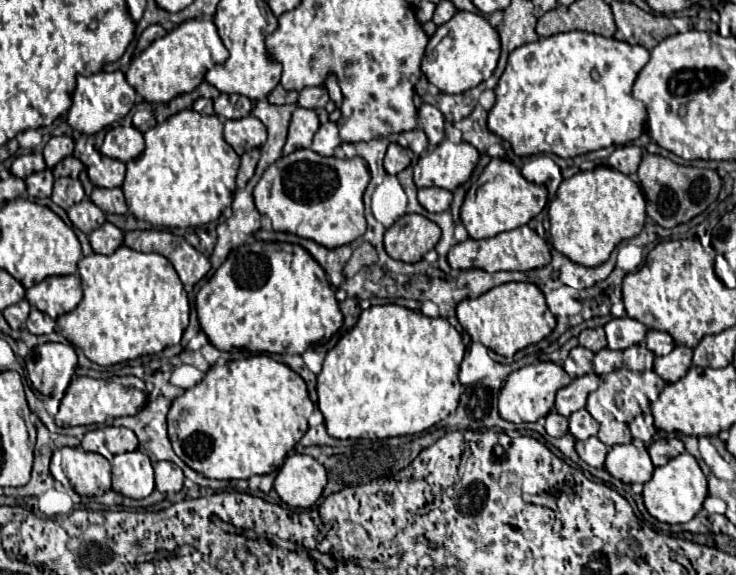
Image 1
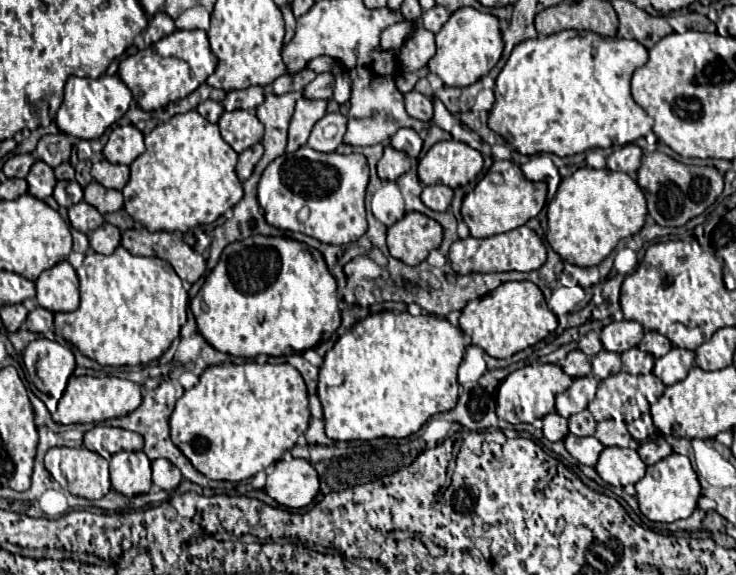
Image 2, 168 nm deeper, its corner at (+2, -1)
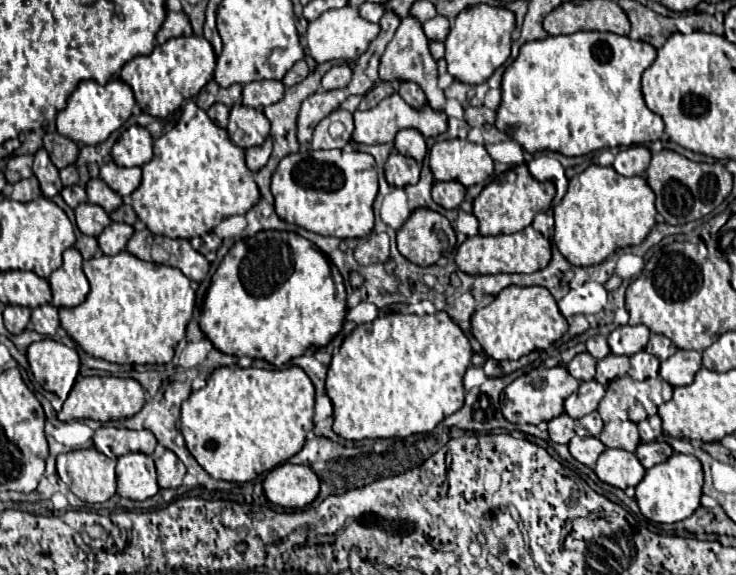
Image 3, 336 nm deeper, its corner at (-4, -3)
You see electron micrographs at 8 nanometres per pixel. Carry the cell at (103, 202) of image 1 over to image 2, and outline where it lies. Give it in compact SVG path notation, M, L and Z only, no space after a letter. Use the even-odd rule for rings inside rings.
M91 182L85 188L83 200L91 206L97 206L97 210L101 210L101 214L117 212L123 208L123 194L119 190L109 190L109 188L101 186L99 182Z

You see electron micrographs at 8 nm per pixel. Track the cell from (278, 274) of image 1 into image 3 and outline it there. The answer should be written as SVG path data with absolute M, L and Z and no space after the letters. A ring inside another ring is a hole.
M263 230L251 238L241 238L225 254L211 278L199 326L211 344L223 354L249 356L267 360L273 366L283 366L297 356L311 354L329 344L342 329L346 314L347 293L343 276L335 264L331 264L315 244L295 232Z

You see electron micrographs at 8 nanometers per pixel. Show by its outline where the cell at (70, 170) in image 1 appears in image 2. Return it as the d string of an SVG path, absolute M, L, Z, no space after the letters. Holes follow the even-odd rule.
M63 162L54 169L55 178L57 180L75 180L74 167L69 162Z

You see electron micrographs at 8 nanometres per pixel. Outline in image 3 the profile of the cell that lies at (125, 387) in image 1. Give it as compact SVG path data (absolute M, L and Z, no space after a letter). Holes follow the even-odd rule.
M78 376L73 390L69 392L69 398L65 400L57 416L63 422L79 418L111 422L123 416L135 416L143 408L143 404L145 404L145 390L137 380L116 376Z

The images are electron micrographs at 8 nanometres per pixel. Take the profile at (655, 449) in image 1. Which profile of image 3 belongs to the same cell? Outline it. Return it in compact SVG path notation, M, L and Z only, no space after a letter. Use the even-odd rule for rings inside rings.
M647 442L647 444L639 444L639 448L635 450L635 456L639 458L639 462L643 464L643 468L651 468L659 462L665 462L669 456L673 454L671 446L665 442Z

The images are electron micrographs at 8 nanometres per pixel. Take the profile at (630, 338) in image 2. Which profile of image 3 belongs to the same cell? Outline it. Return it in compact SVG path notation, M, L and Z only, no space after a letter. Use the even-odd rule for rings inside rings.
M617 326L609 334L609 348L613 354L633 356L635 352L641 352L649 342L649 328L647 326Z

